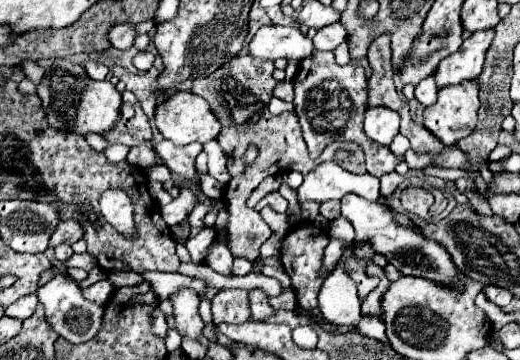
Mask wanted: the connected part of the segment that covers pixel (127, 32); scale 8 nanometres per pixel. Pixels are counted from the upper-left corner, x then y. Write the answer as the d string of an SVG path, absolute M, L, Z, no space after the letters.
M148 20L146 22L139 23L138 25L133 24L115 24L111 30L109 30L109 42L113 48L117 50L127 50L133 46L133 40L135 36L143 34L143 32L151 32L155 27L153 20Z

